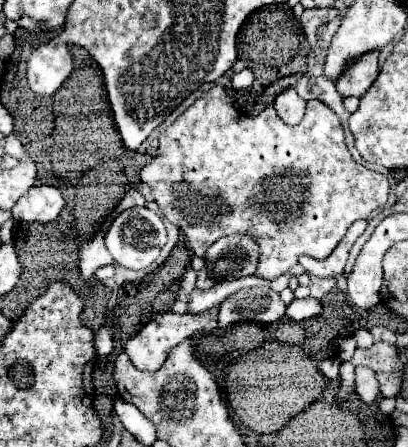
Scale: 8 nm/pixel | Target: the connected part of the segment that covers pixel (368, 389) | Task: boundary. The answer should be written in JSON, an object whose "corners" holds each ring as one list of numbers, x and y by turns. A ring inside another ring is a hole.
{"corners":[[356,368,356,394,364,402,374,402,380,394,380,386,376,380,376,372,370,368]]}

